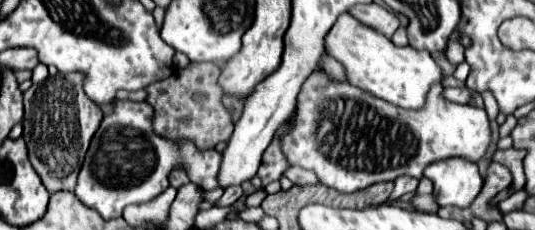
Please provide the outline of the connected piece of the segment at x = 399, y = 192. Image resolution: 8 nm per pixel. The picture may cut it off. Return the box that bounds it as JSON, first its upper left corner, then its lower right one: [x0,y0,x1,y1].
[391,176,415,200]

